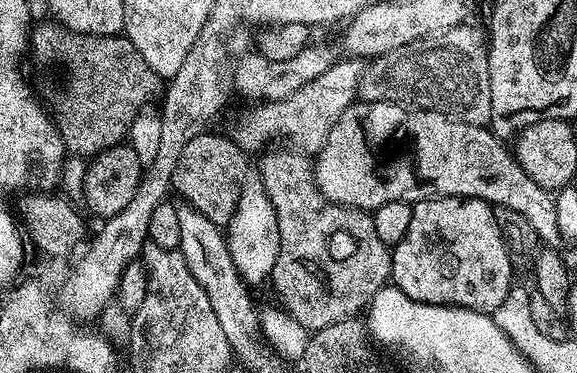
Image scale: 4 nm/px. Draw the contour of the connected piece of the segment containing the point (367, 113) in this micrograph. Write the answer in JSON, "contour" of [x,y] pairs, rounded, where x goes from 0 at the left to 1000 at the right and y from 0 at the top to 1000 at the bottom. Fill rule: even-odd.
{"contour":[[[614,271],[598,292],[568,354],[568,375],[546,418],[542,480],[555,515],[570,542],[591,552],[615,555],[645,568],[664,547],[685,536],[728,542],[737,531],[795,528],[837,534],[847,550],[879,552],[894,563],[931,617],[932,641],[945,654],[972,649],[964,534],[953,512],[929,493],[927,483],[906,461],[894,416],[858,370],[846,340],[792,324],[776,306],[752,295],[712,298],[707,287],[681,273]]]}

